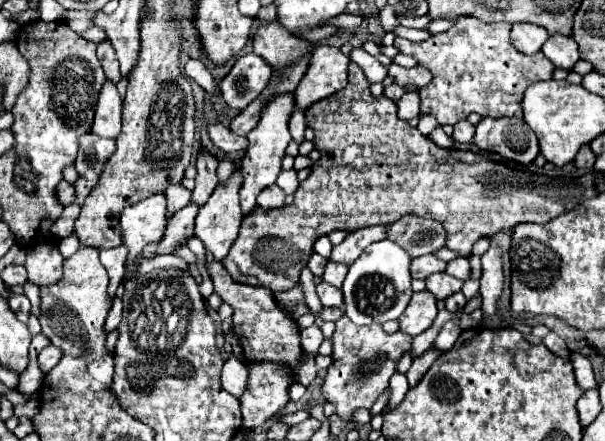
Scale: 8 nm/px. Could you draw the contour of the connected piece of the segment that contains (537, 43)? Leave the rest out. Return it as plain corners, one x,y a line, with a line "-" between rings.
517,23
511,29
511,45
523,53
523,55
533,55
541,49
541,45
547,41
549,33
533,23

